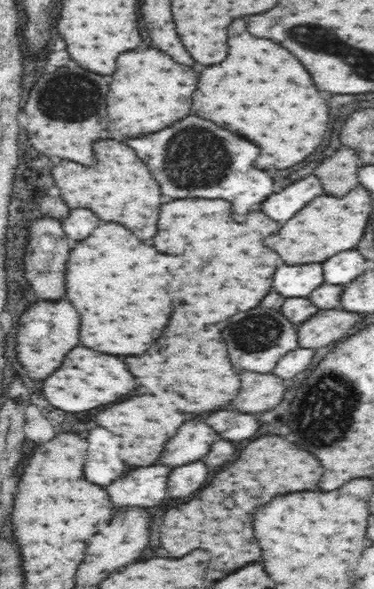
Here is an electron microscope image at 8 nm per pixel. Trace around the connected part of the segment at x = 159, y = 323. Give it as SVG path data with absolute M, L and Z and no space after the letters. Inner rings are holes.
M101 224L83 242L77 242L69 262L67 294L69 302L81 314L81 344L97 352L115 356L143 354L167 326L171 308L167 296L149 298L131 288L131 282L141 272L165 272L175 258L159 256L151 246L139 242L121 224ZM145 296L145 298L143 298Z

